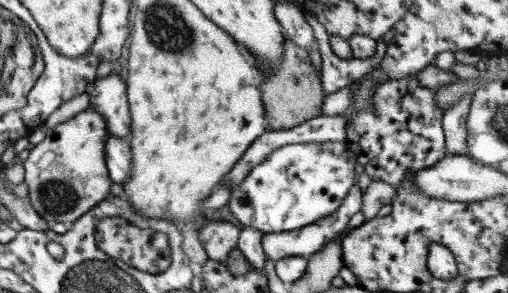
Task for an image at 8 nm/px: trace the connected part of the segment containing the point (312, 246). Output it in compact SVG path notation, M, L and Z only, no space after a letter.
M354 182L352 188L350 188L350 190L346 192L346 196L342 198L340 206L334 209L332 214L320 220L316 220L316 222L312 224L303 226L302 228L296 228L293 231L263 234L262 239L260 239L263 254L274 262L290 256L304 259L310 257L312 254L316 253L317 250L322 249L332 238L334 238L334 236L342 231L342 229L347 226L350 216L356 214L356 212L360 210L360 206L362 206L361 194L362 192L360 188L358 188L358 184Z

